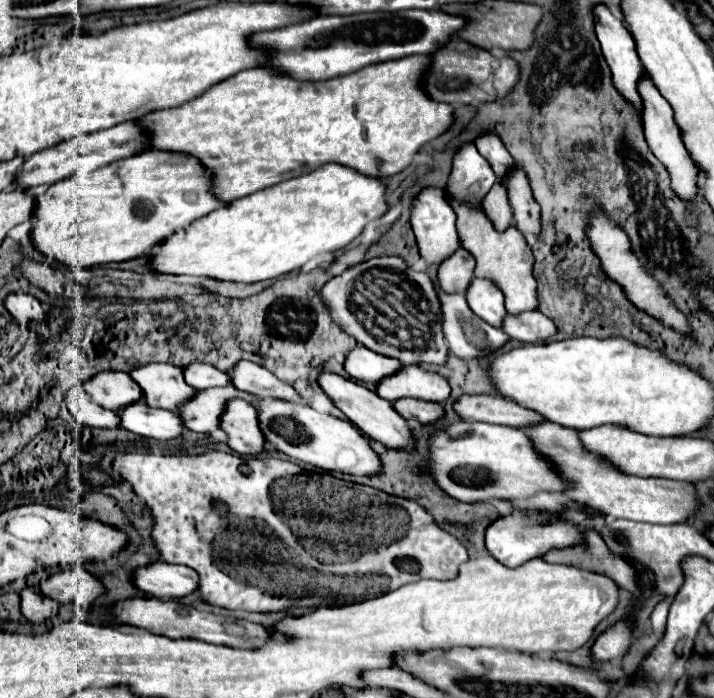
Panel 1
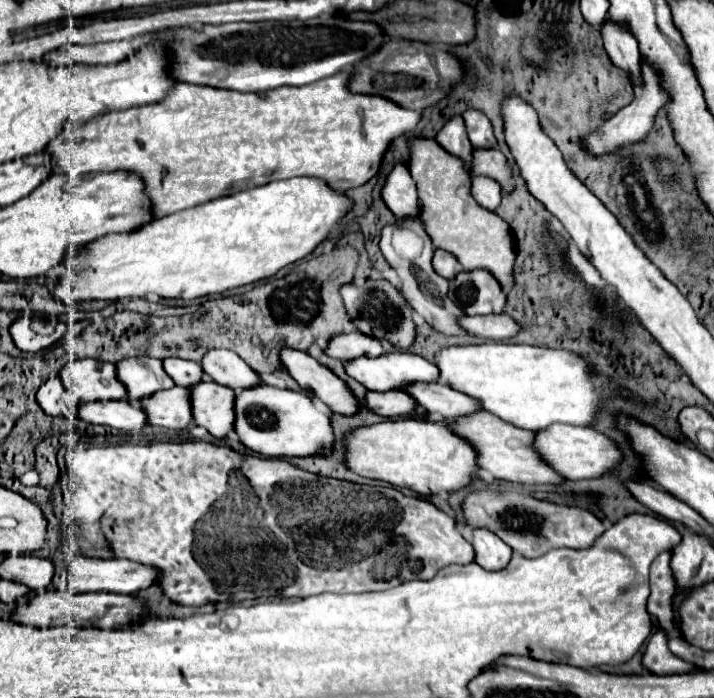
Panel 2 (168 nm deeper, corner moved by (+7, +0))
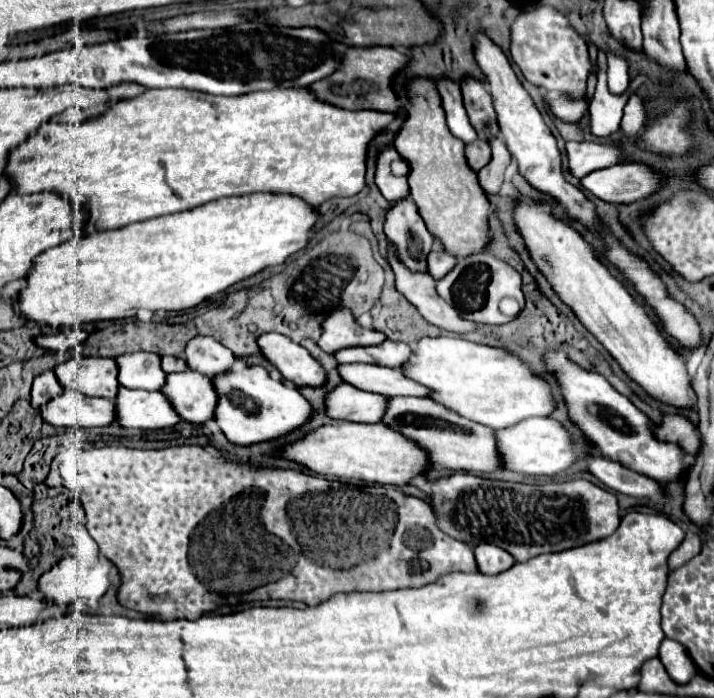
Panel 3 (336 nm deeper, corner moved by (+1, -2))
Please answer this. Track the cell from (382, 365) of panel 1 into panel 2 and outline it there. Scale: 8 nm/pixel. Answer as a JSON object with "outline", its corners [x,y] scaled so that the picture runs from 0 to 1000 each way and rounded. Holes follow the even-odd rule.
{"outline":[[[492,476],[492,479],[466,484],[461,490],[455,507],[475,519],[489,519],[489,516],[497,516],[500,510],[517,510],[517,513],[534,510],[536,496],[531,487],[525,487],[520,481],[511,481],[506,476]]]}

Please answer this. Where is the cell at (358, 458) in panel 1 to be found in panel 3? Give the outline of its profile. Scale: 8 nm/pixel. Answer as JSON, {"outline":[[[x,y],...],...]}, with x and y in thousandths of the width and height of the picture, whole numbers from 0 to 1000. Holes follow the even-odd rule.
{"outline":[[[346,524],[340,530],[321,530],[298,542],[301,562],[307,564],[307,585],[301,585],[301,605],[326,636],[349,639],[371,630],[399,625],[436,599],[436,579],[416,556],[382,544],[371,527]]]}

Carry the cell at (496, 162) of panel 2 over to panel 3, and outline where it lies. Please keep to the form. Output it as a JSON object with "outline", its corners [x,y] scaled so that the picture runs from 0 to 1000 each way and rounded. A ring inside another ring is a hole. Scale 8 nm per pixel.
{"outline":[[[668,198],[665,203],[654,206],[651,209],[651,226],[654,226],[654,235],[660,238],[662,246],[671,246],[688,226],[688,212],[682,203],[676,203],[674,198]]]}

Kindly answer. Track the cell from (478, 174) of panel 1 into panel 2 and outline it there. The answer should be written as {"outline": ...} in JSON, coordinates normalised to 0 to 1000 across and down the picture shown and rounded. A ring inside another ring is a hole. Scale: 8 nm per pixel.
{"outline":[[[637,166],[632,169],[620,186],[612,192],[612,206],[629,218],[632,223],[640,223],[651,232],[651,241],[660,246],[662,241],[662,209],[654,198],[654,189],[651,189],[651,178],[648,178],[648,169],[646,166]]]}

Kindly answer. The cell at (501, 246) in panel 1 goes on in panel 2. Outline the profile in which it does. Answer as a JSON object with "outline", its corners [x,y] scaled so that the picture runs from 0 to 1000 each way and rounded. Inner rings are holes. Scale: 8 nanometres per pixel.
{"outline":[[[578,201],[570,241],[584,258],[590,315],[595,318],[595,330],[604,338],[606,352],[640,367],[651,390],[679,384],[696,395],[704,413],[718,410],[718,378],[724,361],[718,355],[713,321],[662,287],[660,249],[651,244],[648,232],[637,223],[629,223],[615,206],[609,206],[609,201]]]}

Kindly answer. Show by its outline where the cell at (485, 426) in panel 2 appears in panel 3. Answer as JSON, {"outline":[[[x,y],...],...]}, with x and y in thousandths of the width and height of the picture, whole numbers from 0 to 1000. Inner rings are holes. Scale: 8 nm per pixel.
{"outline":[[[545,570],[534,605],[590,639],[604,668],[620,668],[637,676],[690,676],[699,670],[690,616],[646,599],[604,570]]]}

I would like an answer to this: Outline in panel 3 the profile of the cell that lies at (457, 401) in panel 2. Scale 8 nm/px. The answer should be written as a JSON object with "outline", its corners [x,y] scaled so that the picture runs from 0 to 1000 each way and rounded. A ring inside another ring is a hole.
{"outline":[[[475,521],[475,539],[492,553],[536,564],[539,570],[550,567],[598,567],[601,559],[573,542],[559,527],[536,527],[522,521]]]}

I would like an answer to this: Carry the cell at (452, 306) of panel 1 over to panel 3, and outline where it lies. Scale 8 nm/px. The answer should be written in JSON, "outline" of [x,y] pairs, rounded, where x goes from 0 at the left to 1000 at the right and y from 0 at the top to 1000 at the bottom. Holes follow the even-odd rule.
{"outline":[[[576,281],[548,292],[539,315],[539,338],[556,352],[562,372],[576,387],[595,390],[598,364],[606,352],[606,338],[595,327],[595,318],[581,289],[576,289]]]}

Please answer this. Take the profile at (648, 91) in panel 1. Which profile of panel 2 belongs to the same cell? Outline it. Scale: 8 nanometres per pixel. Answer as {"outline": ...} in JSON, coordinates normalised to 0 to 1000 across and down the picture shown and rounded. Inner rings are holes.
{"outline":[[[847,32],[842,40],[847,72],[859,92],[878,103],[884,120],[892,120],[898,115],[898,80],[892,69],[892,57],[884,52],[878,37],[867,37],[859,32]]]}

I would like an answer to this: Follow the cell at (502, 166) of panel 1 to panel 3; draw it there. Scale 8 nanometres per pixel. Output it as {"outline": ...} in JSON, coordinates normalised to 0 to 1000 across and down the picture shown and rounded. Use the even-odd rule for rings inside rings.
{"outline":[[[654,112],[646,123],[648,132],[648,149],[657,163],[657,172],[662,183],[668,186],[674,201],[685,201],[690,195],[699,195],[699,183],[693,178],[693,158],[688,146],[688,135],[676,117],[668,112]]]}

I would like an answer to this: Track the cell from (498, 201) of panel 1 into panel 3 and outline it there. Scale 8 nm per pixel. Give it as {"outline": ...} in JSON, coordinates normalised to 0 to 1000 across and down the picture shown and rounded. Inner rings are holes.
{"outline":[[[688,198],[685,203],[688,209],[688,232],[682,238],[676,238],[676,244],[668,246],[668,255],[671,255],[671,264],[674,269],[682,275],[682,278],[696,278],[702,272],[702,264],[704,264],[704,249],[707,249],[707,241],[713,238],[710,232],[710,209],[702,198]]]}

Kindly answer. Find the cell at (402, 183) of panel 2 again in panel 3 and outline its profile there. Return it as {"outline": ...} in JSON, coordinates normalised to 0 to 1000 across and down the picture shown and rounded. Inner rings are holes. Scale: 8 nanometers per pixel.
{"outline":[[[542,206],[531,215],[528,221],[528,244],[525,244],[525,264],[531,266],[534,278],[545,287],[562,287],[573,281],[573,264],[570,264],[570,252],[553,252],[548,246],[548,232],[559,229],[562,223],[556,221],[556,215]]]}

